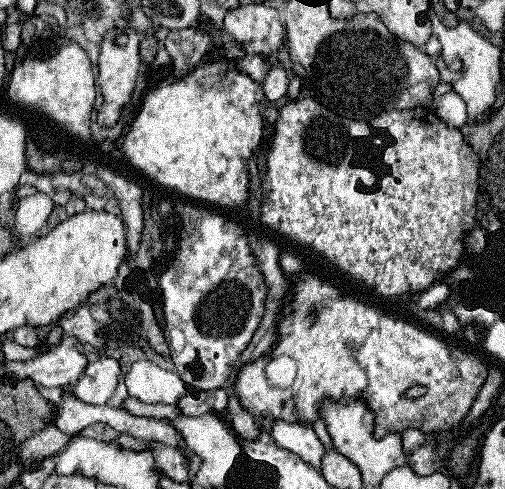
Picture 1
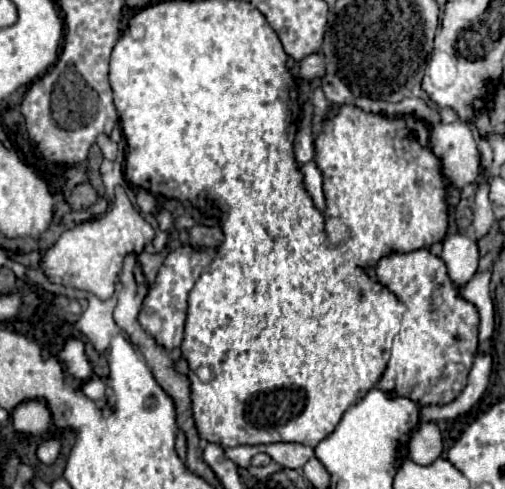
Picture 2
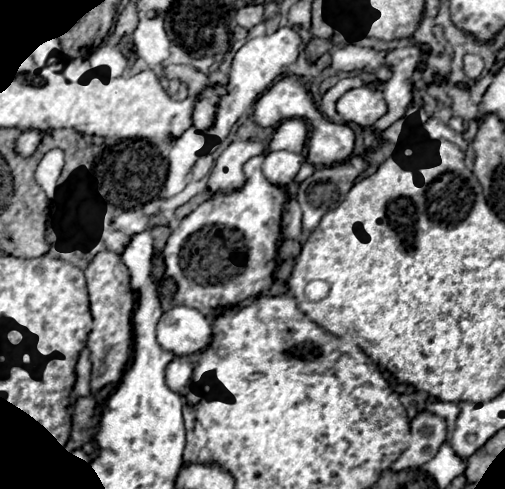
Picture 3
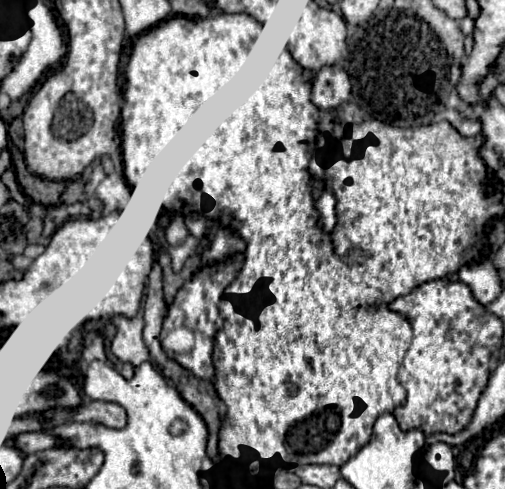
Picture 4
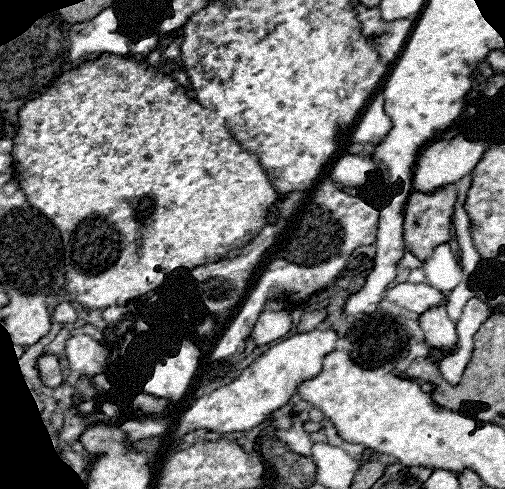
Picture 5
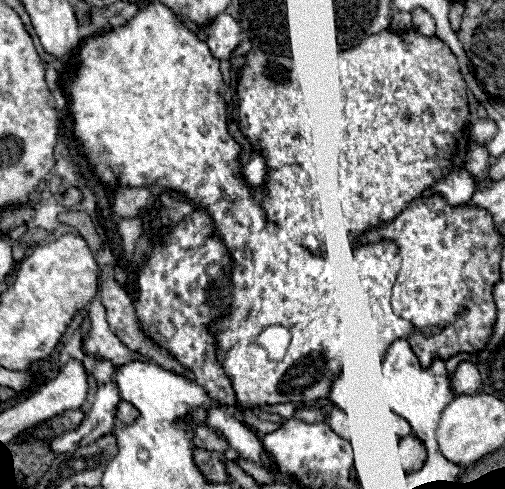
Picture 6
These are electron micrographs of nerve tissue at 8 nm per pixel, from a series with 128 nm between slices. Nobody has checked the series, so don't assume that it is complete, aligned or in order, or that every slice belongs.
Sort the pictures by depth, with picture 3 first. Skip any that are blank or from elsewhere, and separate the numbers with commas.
3, 5, 1, 6, 4, 2

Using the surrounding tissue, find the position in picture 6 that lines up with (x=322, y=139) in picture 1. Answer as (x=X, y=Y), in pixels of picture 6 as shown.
(x=274, y=75)

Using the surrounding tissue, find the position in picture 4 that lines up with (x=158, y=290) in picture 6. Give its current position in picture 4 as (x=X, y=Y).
(x=196, y=308)

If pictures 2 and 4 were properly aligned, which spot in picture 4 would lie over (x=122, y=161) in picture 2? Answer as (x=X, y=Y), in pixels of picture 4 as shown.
(x=123, y=170)

